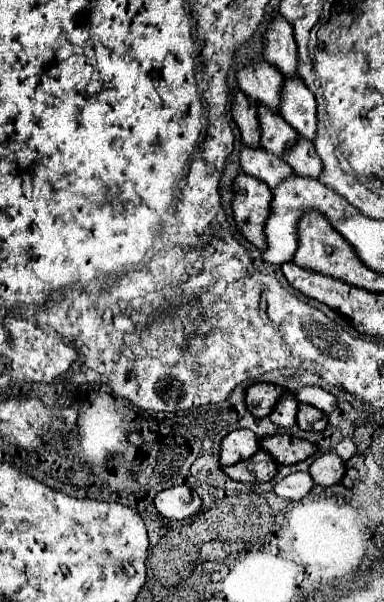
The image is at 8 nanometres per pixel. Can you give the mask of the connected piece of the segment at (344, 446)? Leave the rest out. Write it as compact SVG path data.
M342 439L340 443L336 443L334 451L346 461L346 459L350 459L350 457L356 453L356 445L354 445L350 439Z

